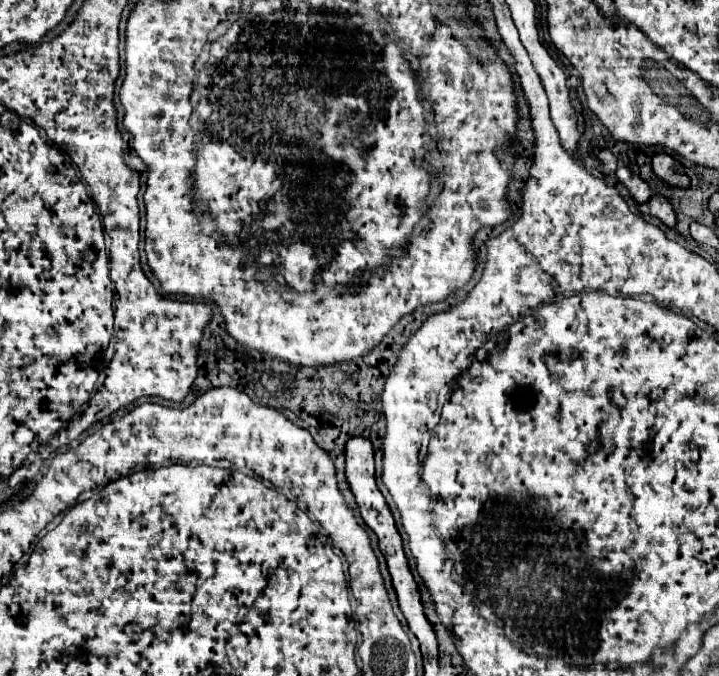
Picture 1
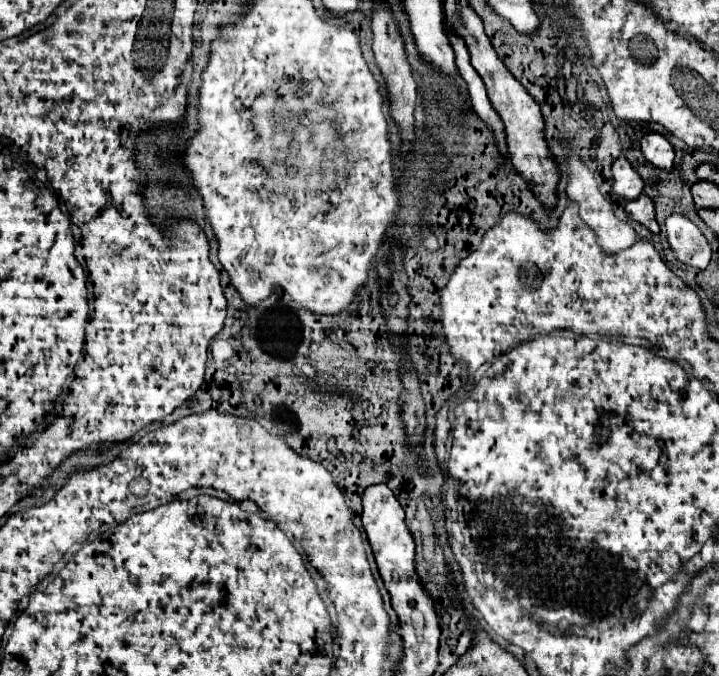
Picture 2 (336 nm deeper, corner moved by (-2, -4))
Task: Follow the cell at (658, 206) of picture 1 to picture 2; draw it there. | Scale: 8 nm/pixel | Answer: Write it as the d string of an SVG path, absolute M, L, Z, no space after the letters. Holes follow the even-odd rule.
M641 194L639 198L631 200L625 204L625 212L631 220L643 224L649 232L653 234L659 234L659 224L655 220L655 208L653 208L653 202L647 194Z

